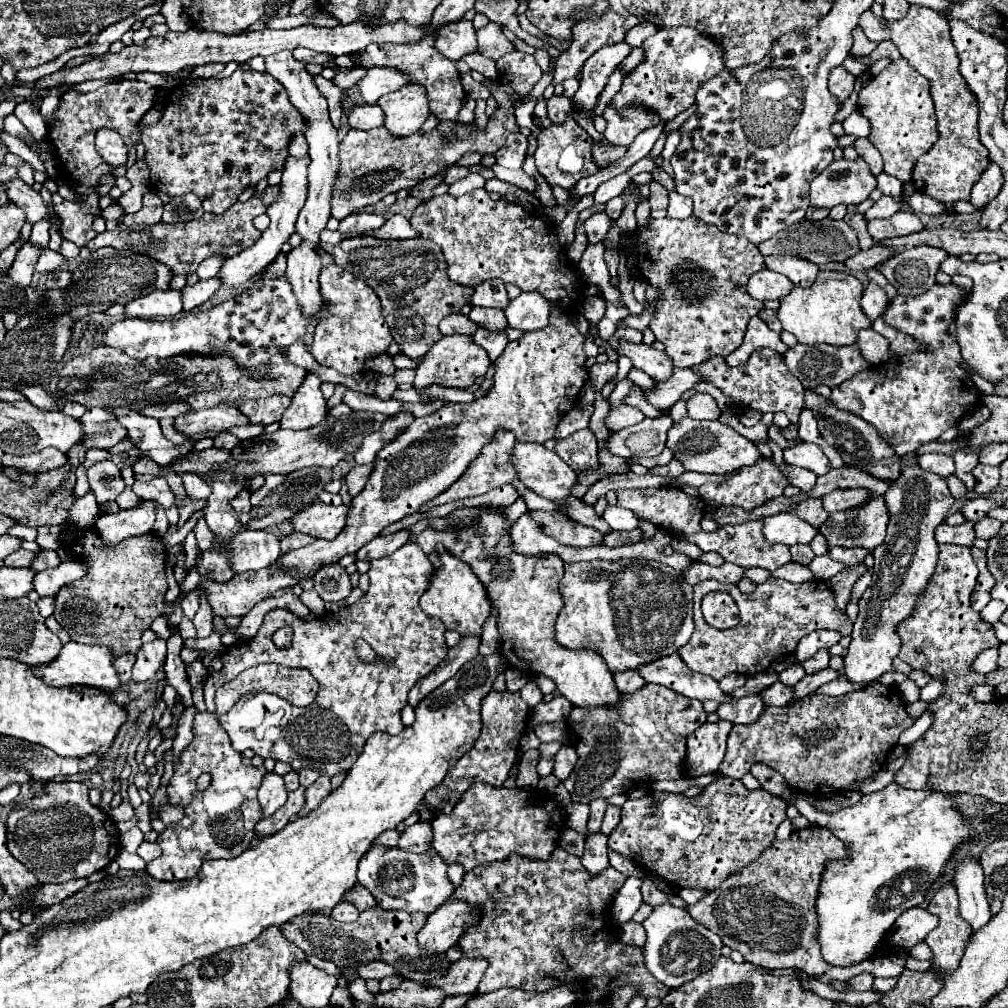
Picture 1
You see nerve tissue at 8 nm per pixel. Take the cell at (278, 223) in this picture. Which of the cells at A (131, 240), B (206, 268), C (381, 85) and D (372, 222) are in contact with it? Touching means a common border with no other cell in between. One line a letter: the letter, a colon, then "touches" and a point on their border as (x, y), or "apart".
A: touches (247, 246)
B: touches (222, 265)
C: apart
D: apart

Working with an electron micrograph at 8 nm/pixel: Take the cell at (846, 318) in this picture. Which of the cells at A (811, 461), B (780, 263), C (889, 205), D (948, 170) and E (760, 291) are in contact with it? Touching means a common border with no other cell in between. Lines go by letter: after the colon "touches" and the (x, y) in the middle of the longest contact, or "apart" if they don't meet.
A: apart
B: touches (811, 284)
C: apart
D: apart
E: touches (787, 293)

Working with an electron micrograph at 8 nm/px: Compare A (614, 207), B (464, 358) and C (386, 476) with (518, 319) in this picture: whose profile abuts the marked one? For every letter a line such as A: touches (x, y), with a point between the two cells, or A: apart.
A: apart
B: apart
C: touches (549, 308)

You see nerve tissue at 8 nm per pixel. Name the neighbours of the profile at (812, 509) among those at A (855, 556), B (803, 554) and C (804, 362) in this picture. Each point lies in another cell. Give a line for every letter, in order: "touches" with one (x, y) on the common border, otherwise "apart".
A: apart
B: apart
C: apart

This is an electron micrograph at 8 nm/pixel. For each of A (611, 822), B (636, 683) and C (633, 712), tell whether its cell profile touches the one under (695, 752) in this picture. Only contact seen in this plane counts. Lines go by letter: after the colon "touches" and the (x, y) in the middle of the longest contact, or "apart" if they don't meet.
A: apart
B: apart
C: touches (686, 746)

